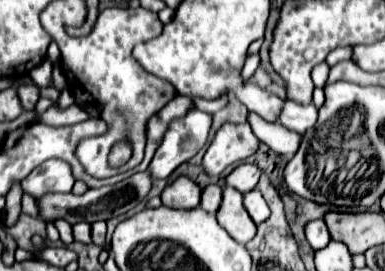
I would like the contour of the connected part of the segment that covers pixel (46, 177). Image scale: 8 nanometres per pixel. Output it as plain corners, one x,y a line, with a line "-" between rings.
47,160
21,182
21,188
38,200
47,192
69,193
74,184
69,164
63,160

